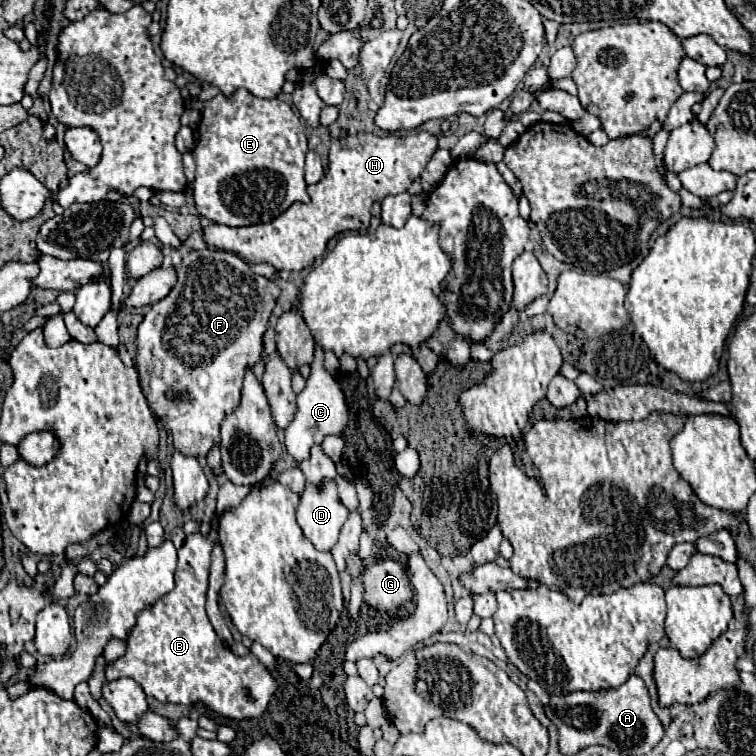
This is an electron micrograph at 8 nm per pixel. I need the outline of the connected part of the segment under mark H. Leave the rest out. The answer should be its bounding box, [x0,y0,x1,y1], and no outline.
[205,130,437,270]

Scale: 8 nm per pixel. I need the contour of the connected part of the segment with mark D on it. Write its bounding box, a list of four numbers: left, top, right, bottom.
[297,480,349,552]

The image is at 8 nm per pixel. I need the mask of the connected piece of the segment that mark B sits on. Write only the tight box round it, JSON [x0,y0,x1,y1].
[105,530,277,718]

